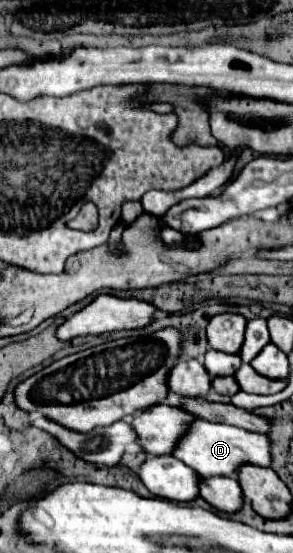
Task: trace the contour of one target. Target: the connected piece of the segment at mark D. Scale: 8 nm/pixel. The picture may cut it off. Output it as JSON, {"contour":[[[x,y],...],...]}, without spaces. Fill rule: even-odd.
{"contour":[[[198,419],[194,423],[194,427],[182,437],[178,447],[174,449],[174,457],[188,463],[188,467],[198,471],[202,477],[210,477],[210,475],[236,477],[238,467],[242,467],[242,463],[254,463],[258,467],[270,467],[272,445],[270,445],[268,435],[250,433],[250,431],[234,427],[234,425],[210,423],[210,421]]]}

